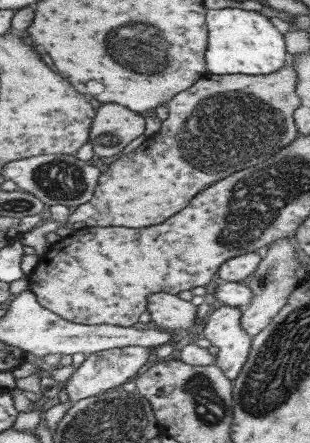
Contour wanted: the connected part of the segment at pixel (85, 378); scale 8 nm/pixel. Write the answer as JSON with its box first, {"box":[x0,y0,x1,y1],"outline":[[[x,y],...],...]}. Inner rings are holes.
{"box":[66,346,152,403],"outline":[[[128,346],[92,354],[81,364],[75,377],[69,381],[66,387],[69,399],[73,403],[79,402],[130,383],[130,379],[136,378],[136,375],[140,373],[140,367],[146,367],[150,359],[152,359],[152,348],[144,346]]]}

